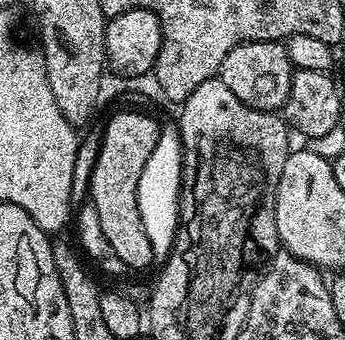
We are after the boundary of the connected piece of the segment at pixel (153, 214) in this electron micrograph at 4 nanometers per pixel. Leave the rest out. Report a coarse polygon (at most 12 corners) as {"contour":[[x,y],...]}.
{"contour":[[163,124],[136,187],[154,261],[180,232],[182,133]]}

